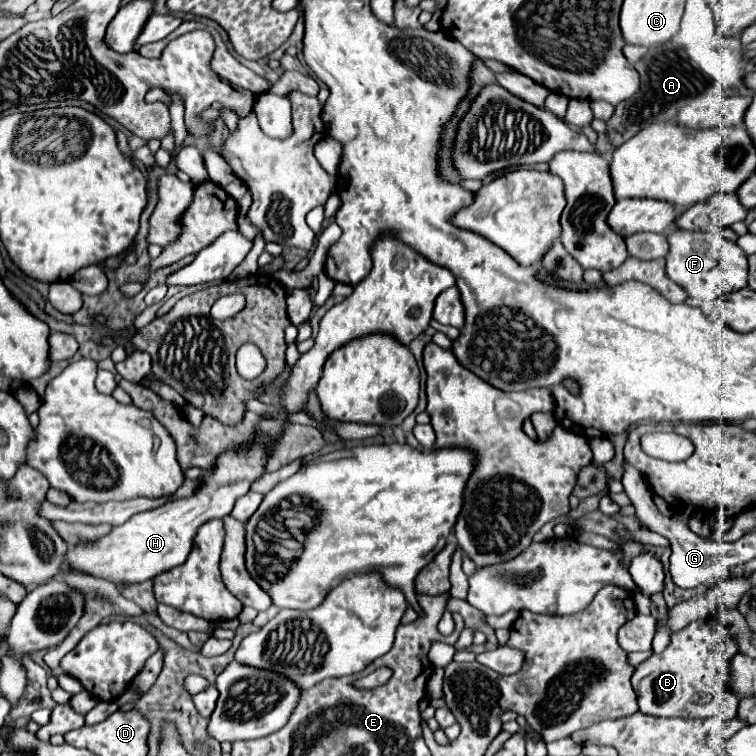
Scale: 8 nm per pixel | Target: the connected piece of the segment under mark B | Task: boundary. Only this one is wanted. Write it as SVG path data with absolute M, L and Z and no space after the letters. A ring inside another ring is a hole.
M708 616L690 622L686 628L672 634L664 652L636 666L632 686L638 694L640 712L662 718L736 718L740 698L728 690L728 662L736 652L736 642L716 618Z

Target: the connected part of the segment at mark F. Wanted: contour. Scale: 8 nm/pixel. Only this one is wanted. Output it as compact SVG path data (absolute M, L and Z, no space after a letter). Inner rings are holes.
M674 228L668 232L668 244L670 250L666 256L666 274L672 282L684 288L688 296L710 300L746 286L748 260L736 242L730 242L714 232L690 232Z

